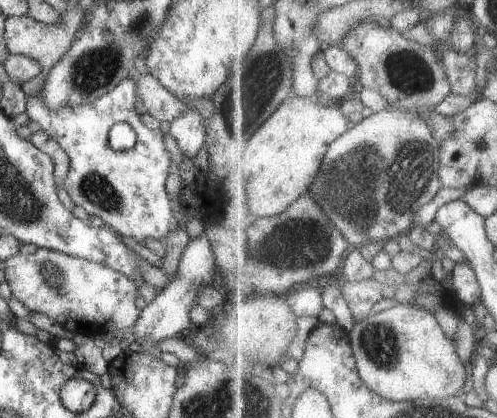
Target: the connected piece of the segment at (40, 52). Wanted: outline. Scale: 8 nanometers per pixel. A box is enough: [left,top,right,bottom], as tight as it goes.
[5,4,86,70]

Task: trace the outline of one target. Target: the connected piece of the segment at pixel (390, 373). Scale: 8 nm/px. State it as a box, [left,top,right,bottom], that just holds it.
[350,303,470,402]

